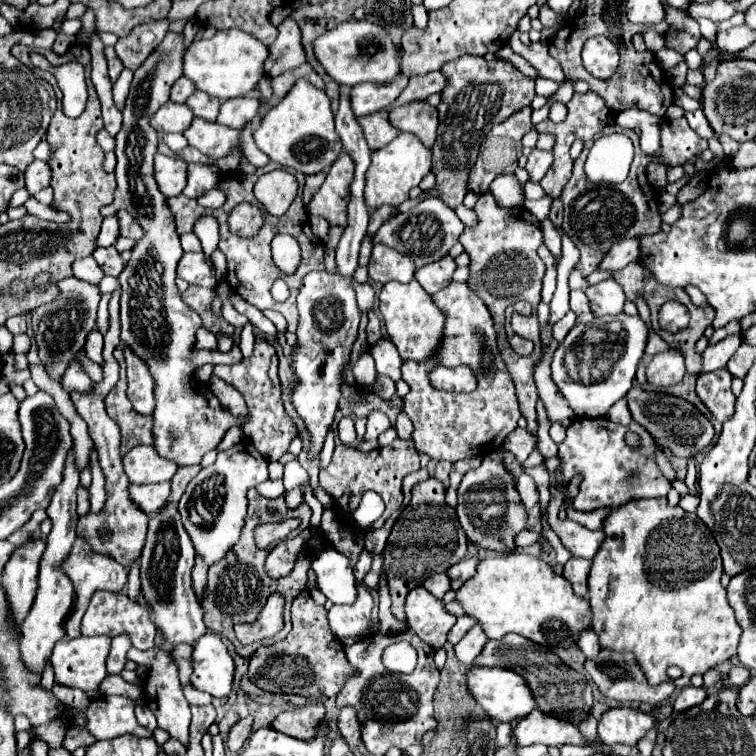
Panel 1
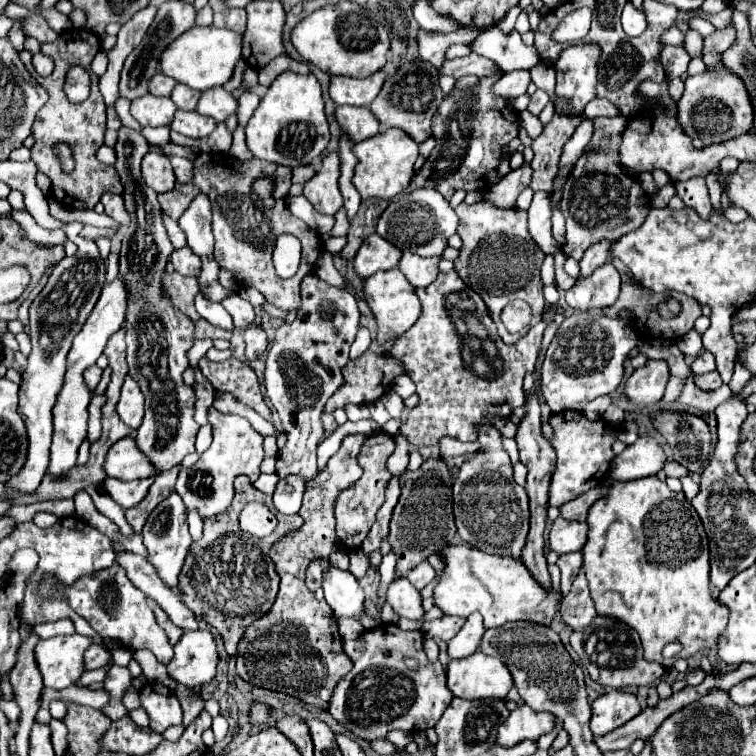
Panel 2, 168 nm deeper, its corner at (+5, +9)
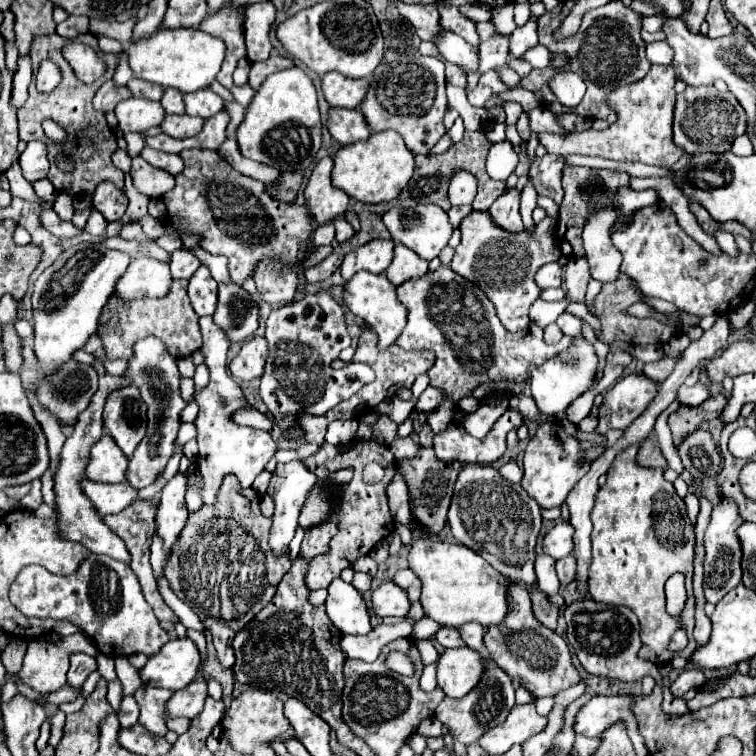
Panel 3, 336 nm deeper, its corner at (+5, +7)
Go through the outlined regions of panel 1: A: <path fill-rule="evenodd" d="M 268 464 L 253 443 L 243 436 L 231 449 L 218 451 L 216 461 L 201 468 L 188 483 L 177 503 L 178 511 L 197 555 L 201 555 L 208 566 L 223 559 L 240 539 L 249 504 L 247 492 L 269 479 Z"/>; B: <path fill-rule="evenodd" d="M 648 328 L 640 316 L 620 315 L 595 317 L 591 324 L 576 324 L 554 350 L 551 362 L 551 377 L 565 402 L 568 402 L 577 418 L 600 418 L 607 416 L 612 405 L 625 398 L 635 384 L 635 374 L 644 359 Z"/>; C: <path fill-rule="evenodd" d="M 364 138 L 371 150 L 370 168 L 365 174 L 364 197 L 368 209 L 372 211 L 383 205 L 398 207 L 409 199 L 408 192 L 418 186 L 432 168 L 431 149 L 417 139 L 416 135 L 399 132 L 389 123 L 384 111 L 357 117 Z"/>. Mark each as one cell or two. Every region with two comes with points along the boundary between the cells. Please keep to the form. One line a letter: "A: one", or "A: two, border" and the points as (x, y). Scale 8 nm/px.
A: one
B: one
C: two, border (399, 133), (380, 148), (371, 151)

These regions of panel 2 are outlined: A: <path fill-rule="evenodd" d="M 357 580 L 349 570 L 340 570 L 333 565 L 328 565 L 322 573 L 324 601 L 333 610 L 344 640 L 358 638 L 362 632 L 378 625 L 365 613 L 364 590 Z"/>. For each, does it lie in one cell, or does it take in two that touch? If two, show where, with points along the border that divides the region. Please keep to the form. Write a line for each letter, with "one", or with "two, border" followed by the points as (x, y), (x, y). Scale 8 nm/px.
A: two, border (336, 617), (355, 617), (364, 630)

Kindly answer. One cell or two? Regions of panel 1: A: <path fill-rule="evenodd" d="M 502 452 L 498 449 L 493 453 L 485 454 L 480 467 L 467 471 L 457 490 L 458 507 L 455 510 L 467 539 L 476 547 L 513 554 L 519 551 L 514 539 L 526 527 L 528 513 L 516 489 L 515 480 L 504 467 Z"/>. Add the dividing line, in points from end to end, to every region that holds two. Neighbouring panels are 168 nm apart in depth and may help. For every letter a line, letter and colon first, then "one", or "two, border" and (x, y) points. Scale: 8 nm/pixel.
A: one

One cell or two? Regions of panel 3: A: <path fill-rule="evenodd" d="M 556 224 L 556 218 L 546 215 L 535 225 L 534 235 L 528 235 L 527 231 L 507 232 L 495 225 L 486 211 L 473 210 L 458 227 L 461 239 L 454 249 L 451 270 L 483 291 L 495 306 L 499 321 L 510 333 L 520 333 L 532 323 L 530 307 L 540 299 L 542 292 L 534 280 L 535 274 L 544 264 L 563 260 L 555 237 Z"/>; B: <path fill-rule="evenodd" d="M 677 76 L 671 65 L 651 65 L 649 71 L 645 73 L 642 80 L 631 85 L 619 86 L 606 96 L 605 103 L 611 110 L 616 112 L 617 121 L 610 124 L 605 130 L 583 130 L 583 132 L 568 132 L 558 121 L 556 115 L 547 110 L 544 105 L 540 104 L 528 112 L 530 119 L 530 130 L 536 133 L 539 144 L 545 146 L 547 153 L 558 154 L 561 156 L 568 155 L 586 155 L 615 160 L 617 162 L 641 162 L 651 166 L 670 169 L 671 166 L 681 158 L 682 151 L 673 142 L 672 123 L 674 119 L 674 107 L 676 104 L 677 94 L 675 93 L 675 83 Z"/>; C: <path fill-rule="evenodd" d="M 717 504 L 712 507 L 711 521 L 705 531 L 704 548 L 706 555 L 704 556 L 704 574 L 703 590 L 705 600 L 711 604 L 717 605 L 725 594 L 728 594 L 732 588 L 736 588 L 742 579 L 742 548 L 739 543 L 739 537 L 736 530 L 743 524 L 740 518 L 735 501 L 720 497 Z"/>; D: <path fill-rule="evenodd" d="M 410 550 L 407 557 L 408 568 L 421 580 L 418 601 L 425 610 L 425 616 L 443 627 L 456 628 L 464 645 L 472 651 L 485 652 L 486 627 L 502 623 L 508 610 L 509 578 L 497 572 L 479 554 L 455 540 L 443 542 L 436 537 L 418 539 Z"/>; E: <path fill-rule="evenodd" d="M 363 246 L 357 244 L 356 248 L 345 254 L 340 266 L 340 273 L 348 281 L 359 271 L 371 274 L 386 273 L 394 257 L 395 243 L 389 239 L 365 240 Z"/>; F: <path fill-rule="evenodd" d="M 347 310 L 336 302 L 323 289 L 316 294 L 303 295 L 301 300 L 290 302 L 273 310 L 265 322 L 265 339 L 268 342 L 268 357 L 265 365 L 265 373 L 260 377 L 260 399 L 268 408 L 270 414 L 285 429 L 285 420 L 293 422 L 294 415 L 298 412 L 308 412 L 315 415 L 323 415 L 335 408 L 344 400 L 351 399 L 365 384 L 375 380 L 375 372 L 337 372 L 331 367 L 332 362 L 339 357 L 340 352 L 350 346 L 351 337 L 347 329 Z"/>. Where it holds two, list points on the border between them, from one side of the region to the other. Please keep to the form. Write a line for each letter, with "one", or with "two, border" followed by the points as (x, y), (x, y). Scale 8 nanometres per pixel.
A: one
B: two, border (536, 133), (553, 133), (569, 134)
C: one
D: two, border (485, 627), (481, 623), (471, 621), (462, 623), (456, 628)
E: one
F: one

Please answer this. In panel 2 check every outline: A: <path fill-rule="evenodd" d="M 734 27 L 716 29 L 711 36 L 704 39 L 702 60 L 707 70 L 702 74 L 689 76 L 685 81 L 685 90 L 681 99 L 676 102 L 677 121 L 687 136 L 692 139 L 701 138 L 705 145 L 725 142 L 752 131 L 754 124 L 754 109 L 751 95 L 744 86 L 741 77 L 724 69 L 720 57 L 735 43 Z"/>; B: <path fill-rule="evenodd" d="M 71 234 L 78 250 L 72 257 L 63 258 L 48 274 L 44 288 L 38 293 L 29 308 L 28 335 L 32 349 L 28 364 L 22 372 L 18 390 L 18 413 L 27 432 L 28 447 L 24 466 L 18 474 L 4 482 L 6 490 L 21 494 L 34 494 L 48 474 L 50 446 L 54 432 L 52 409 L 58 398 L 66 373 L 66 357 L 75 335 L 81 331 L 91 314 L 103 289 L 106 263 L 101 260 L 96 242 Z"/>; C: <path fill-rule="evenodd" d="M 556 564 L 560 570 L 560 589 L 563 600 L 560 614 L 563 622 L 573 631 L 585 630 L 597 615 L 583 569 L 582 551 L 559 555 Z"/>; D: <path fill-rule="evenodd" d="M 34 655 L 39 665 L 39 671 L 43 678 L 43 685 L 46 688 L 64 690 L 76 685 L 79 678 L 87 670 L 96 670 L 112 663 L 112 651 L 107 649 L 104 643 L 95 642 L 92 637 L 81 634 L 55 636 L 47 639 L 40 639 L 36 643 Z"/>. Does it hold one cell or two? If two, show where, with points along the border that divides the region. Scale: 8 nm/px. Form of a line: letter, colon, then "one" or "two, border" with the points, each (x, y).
A: one
B: one
C: two, border (581, 571), (575, 576), (569, 591), (564, 595)
D: two, border (94, 643), (83, 654), (83, 667), (86, 670)

